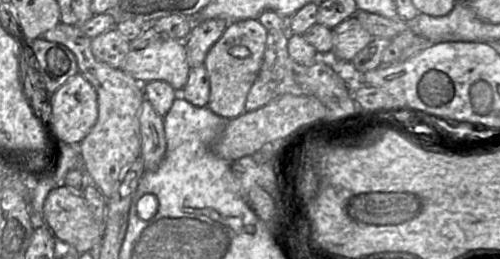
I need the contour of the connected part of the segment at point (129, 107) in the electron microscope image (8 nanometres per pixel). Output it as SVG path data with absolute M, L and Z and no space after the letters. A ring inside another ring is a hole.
M59 22L46 31L43 39L62 44L70 49L77 60L78 72L94 87L97 93L98 117L88 135L77 146L82 156L82 168L87 179L105 198L115 191L115 183L141 155L140 108L146 98L143 86L122 69L98 61L91 50L91 38L75 25Z

